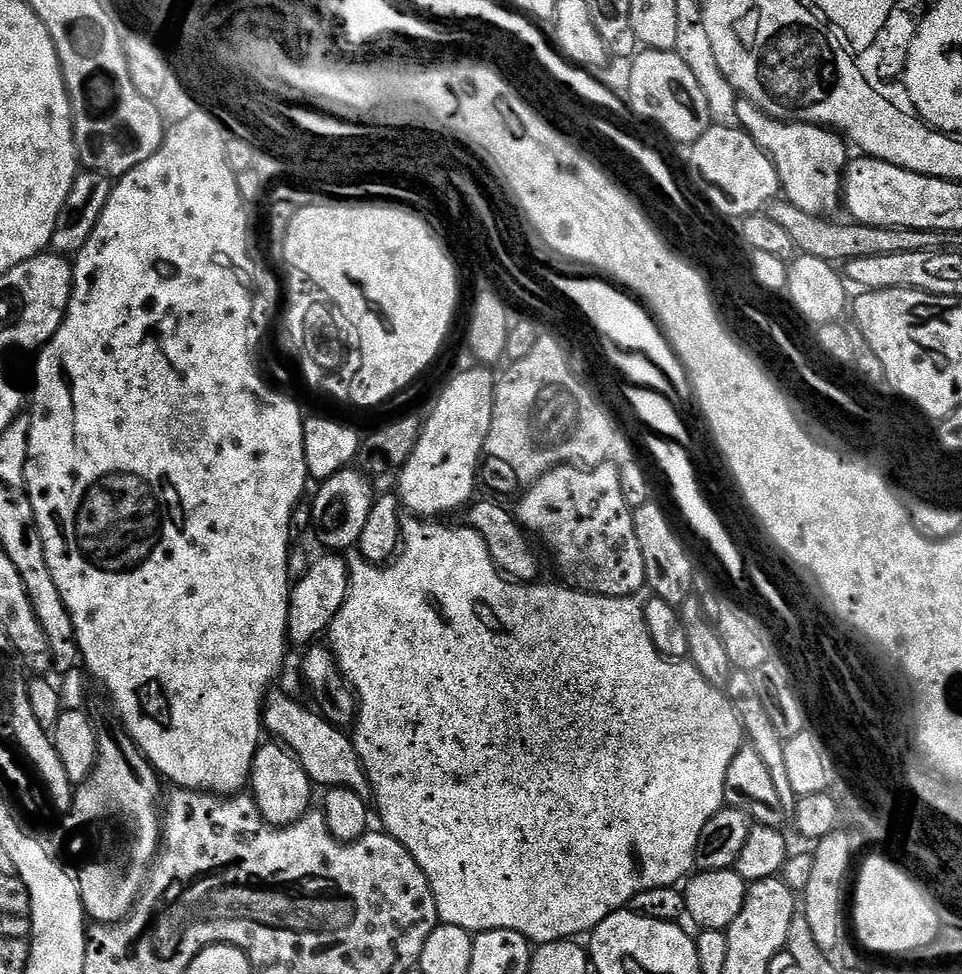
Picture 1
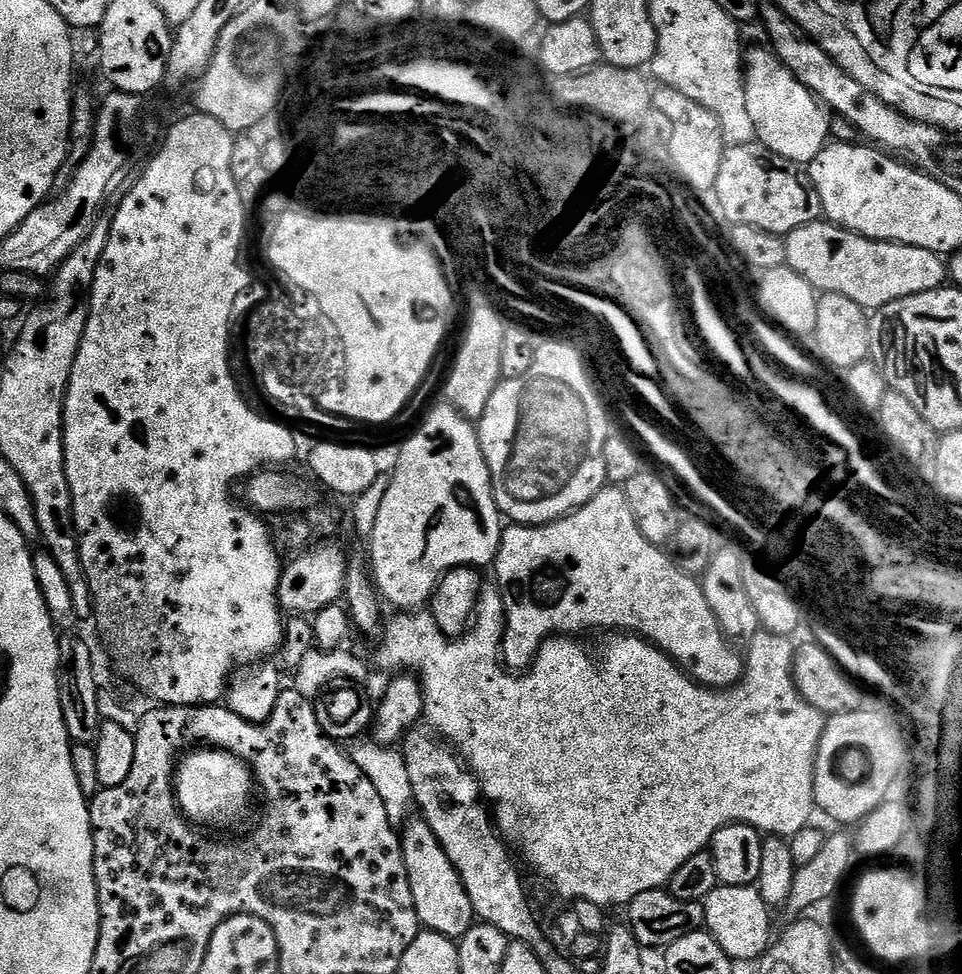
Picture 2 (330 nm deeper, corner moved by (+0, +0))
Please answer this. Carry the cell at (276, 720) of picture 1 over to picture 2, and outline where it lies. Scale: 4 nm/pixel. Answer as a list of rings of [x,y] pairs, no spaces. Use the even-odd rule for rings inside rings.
[[[419,814],[404,821],[400,832],[400,845],[402,846],[402,858],[406,862],[406,878],[410,878],[410,890],[414,893],[414,910],[418,910],[421,929],[437,932],[446,938],[459,941],[460,937],[466,934],[466,930],[472,928],[474,913],[470,894],[466,894],[466,886],[458,874],[454,862],[450,862],[446,850],[442,850],[442,846],[438,842],[434,830],[430,830],[424,817]]]

